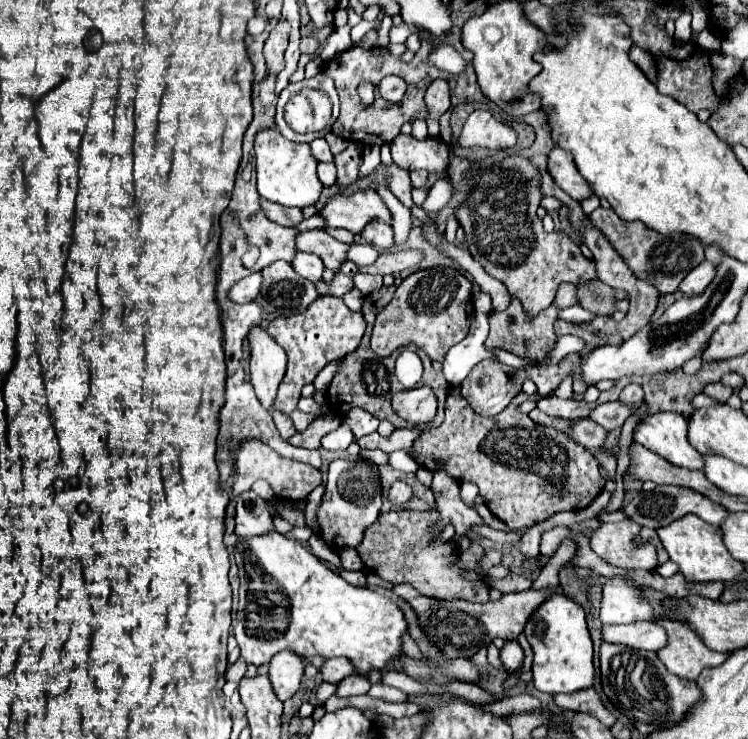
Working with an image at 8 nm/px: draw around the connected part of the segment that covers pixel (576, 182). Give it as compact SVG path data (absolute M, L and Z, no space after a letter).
M554 148L548 156L548 168L556 184L564 192L568 192L576 202L582 202L584 198L590 198L594 194L592 186L588 186L586 178L576 170L576 162L572 154L568 154L566 150Z

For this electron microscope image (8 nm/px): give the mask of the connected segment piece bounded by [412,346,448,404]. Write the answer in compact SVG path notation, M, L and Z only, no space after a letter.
M414 346L412 350L414 350L414 352L422 358L422 362L424 362L424 376L422 376L422 384L428 384L430 388L434 388L434 390L436 390L438 400L444 404L444 400L446 400L446 396L448 396L448 382L446 382L446 378L444 378L442 374L438 374L438 372L432 368L430 358L428 358L422 350L418 350L418 346Z

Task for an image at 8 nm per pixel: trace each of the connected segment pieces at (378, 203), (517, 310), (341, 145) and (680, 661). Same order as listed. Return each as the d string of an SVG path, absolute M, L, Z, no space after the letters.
M358 190L352 196L338 194L324 206L322 216L328 226L346 228L352 234L360 234L372 220L392 224L392 214L376 190Z
M514 298L508 306L508 310L504 312L492 312L490 316L490 334L486 340L490 340L490 344L506 344L506 350L508 352L514 352L522 358L530 358L530 360L544 360L550 352L550 348L554 346L556 342L556 334L552 330L554 322L558 318L558 310L554 306L546 308L544 312L536 314L536 316L526 316L522 312L522 306L520 302Z
M328 132L328 134L324 136L324 140L328 140L330 150L332 150L332 154L334 154L334 156L336 156L336 154L340 154L340 152L344 152L344 150L346 150L346 146L348 146L348 142L346 142L346 140L338 138L338 136L336 136L336 134L332 134L332 132Z
M658 620L668 632L668 646L658 652L664 666L684 678L696 680L704 668L714 668L724 664L730 654L714 652L704 646L702 638L684 622L678 620Z

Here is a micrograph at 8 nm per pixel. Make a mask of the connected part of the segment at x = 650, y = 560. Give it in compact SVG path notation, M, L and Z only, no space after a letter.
M622 520L618 524L600 524L598 528L582 528L582 532L590 538L592 550L606 562L628 568L628 570L652 570L658 564L656 546L650 542L642 546L634 546L632 538L640 534L640 524L632 520Z

